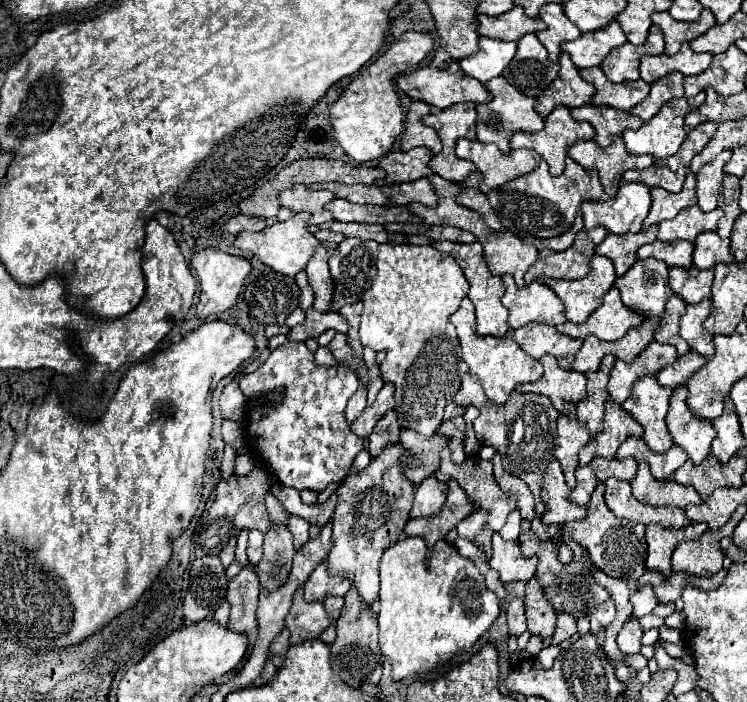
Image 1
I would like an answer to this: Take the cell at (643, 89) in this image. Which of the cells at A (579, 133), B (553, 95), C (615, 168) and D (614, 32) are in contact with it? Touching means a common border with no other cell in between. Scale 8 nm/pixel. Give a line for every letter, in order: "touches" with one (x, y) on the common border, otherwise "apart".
A: apart
B: touches (589, 82)
C: apart
D: touches (590, 67)

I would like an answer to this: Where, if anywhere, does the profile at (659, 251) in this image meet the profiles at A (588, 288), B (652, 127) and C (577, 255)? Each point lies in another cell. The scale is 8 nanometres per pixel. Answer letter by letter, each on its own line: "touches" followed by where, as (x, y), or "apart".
A: apart
B: apart
C: apart

